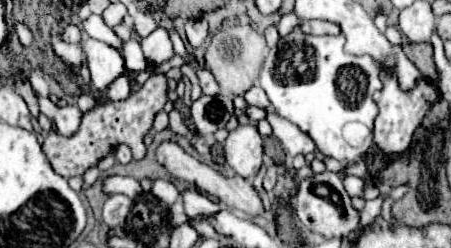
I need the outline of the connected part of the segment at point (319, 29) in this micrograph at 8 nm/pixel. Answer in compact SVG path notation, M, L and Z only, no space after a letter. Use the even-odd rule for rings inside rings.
M302 21L300 29L310 35L340 35L340 27L330 21Z

